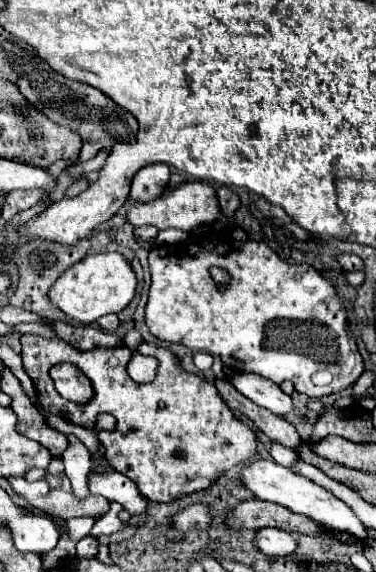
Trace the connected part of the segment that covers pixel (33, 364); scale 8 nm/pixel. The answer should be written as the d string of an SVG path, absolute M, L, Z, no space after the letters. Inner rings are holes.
M24 334L20 342L24 370L32 378L40 404L48 412L90 430L96 426L96 418L102 412L116 418L116 428L112 432L98 432L98 440L106 448L106 462L128 476L148 500L172 502L184 494L204 490L212 486L222 472L252 458L256 452L256 434L234 416L220 392L196 374L176 366L172 354L164 348L146 342L140 344L136 352L154 356L158 360L158 370L152 382L136 384L126 372L132 358L126 346L78 352L58 338L42 338L38 334ZM62 362L76 364L92 382L96 390L90 402L76 404L58 394L48 372L54 364ZM160 402L166 408L160 408Z

